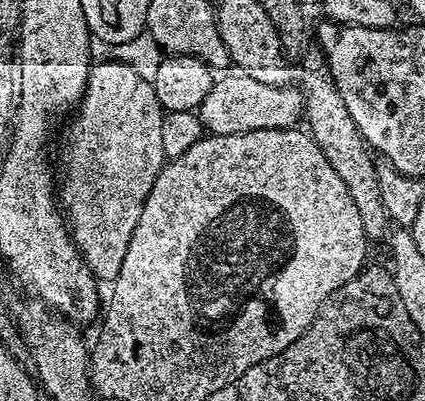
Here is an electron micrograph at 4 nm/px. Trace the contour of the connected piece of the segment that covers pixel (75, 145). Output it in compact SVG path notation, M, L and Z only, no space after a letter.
M114 60L96 61L92 65L83 99L79 101L77 113L70 119L71 127L67 130L63 178L61 174L61 206L75 245L98 281L112 282L121 270L133 229L141 220L141 208L145 208L149 188L153 188L153 180L157 180L163 167L165 155L161 148L161 124L164 113L154 85L148 79L137 76L133 68Z

